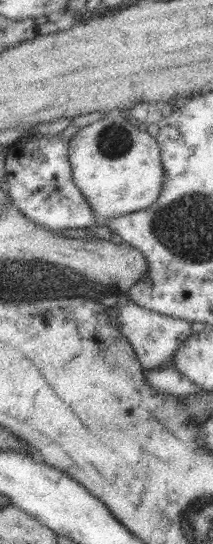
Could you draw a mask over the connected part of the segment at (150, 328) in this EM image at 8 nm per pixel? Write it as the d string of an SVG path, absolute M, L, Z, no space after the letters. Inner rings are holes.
M122 299L115 304L116 318L119 320L119 332L132 346L133 352L143 369L157 370L171 365L171 358L191 333L190 322L169 315L162 315L140 306L133 301Z

